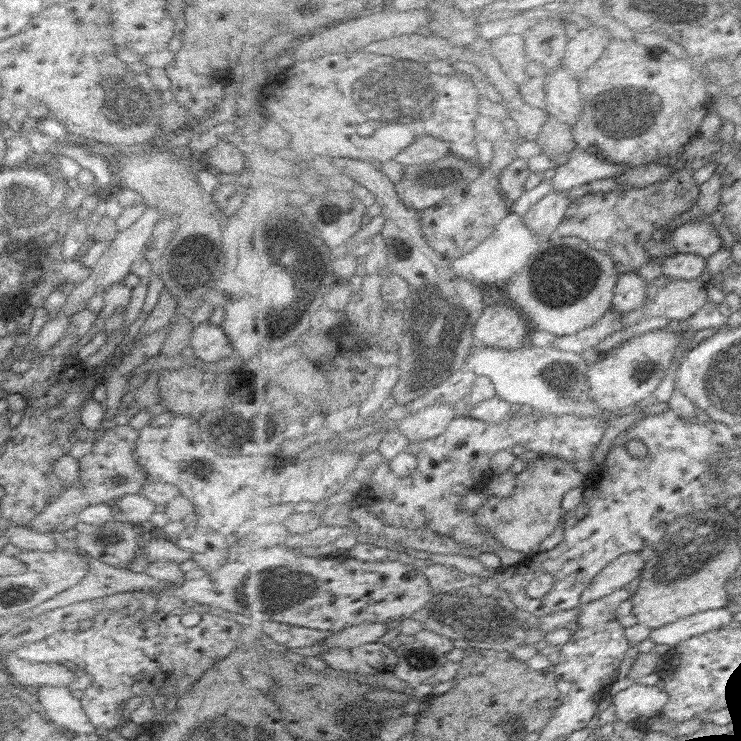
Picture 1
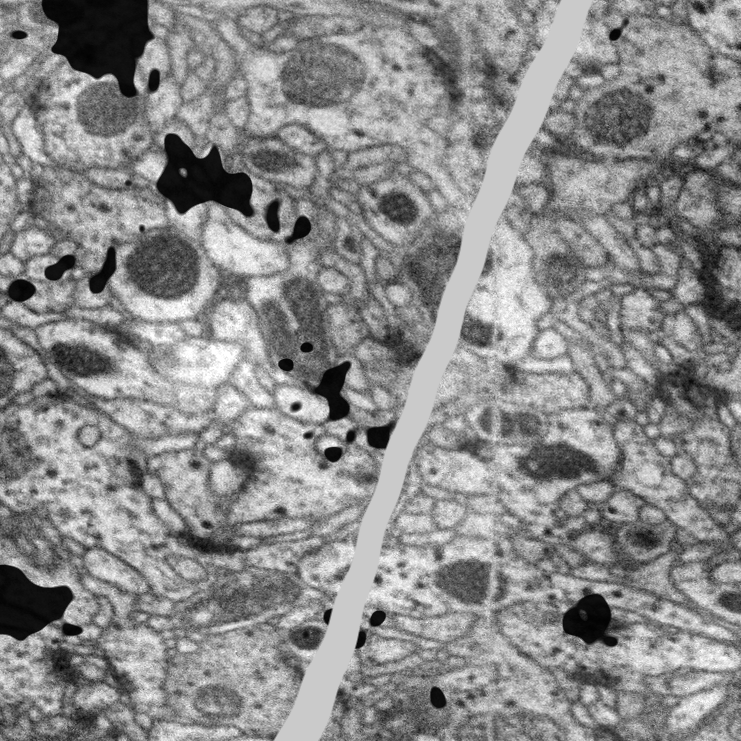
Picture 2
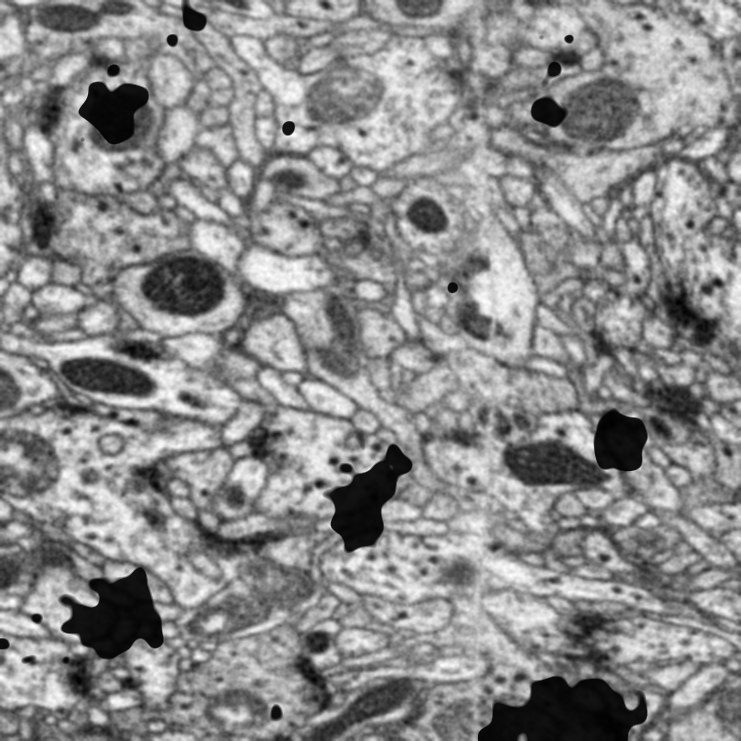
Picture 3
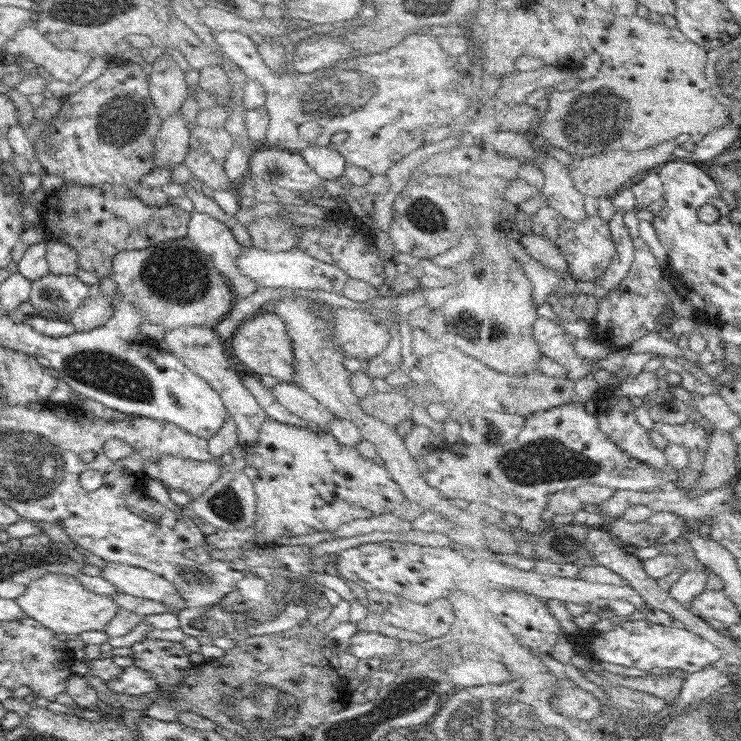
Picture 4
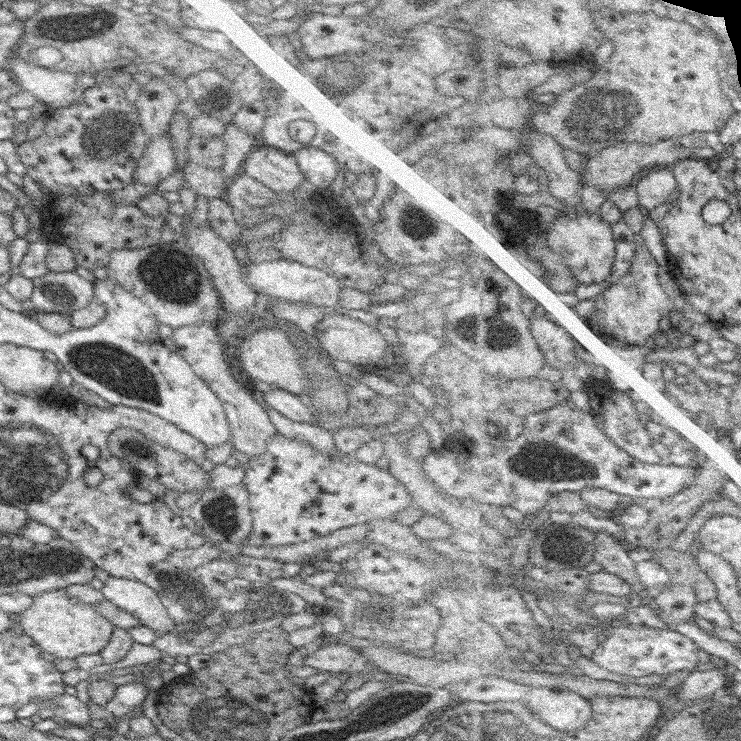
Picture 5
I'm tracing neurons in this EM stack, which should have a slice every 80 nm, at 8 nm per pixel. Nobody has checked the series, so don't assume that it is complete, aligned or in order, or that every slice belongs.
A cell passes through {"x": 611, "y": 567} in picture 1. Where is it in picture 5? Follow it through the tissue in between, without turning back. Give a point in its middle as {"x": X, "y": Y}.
{"x": 133, "y": 597}

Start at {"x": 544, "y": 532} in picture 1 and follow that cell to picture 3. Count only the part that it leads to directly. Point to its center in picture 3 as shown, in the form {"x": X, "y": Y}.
{"x": 205, "y": 470}

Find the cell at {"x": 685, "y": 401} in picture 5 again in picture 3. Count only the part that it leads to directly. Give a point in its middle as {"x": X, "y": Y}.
{"x": 731, "y": 433}

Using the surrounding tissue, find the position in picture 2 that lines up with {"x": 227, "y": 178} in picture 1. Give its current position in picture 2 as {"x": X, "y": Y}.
{"x": 524, "y": 186}

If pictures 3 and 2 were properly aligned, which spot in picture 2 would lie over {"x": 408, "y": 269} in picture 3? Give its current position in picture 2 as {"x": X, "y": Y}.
{"x": 377, "y": 263}

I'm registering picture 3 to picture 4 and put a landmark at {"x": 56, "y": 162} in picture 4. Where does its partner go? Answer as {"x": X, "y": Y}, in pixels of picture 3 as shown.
{"x": 48, "y": 174}

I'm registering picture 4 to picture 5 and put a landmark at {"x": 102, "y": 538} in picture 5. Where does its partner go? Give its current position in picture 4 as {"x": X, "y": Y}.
{"x": 103, "y": 533}

